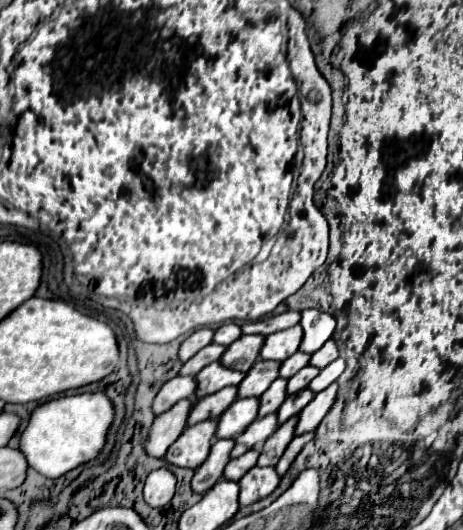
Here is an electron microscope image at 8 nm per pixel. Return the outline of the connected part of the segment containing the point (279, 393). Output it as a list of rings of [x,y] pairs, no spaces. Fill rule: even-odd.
[[[278,377],[270,389],[260,397],[260,413],[258,417],[264,417],[268,413],[276,413],[276,409],[280,409],[280,405],[284,403],[286,397],[286,379]]]

